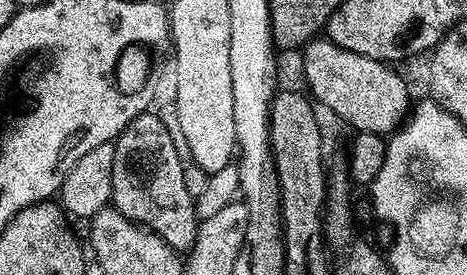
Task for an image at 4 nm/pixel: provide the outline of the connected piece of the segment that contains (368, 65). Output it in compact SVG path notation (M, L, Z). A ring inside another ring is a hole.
M320 36L303 47L304 78L312 89L311 97L333 110L344 122L353 126L353 131L365 134L391 136L404 125L410 114L408 86L399 74L399 69L377 58L362 56Z

